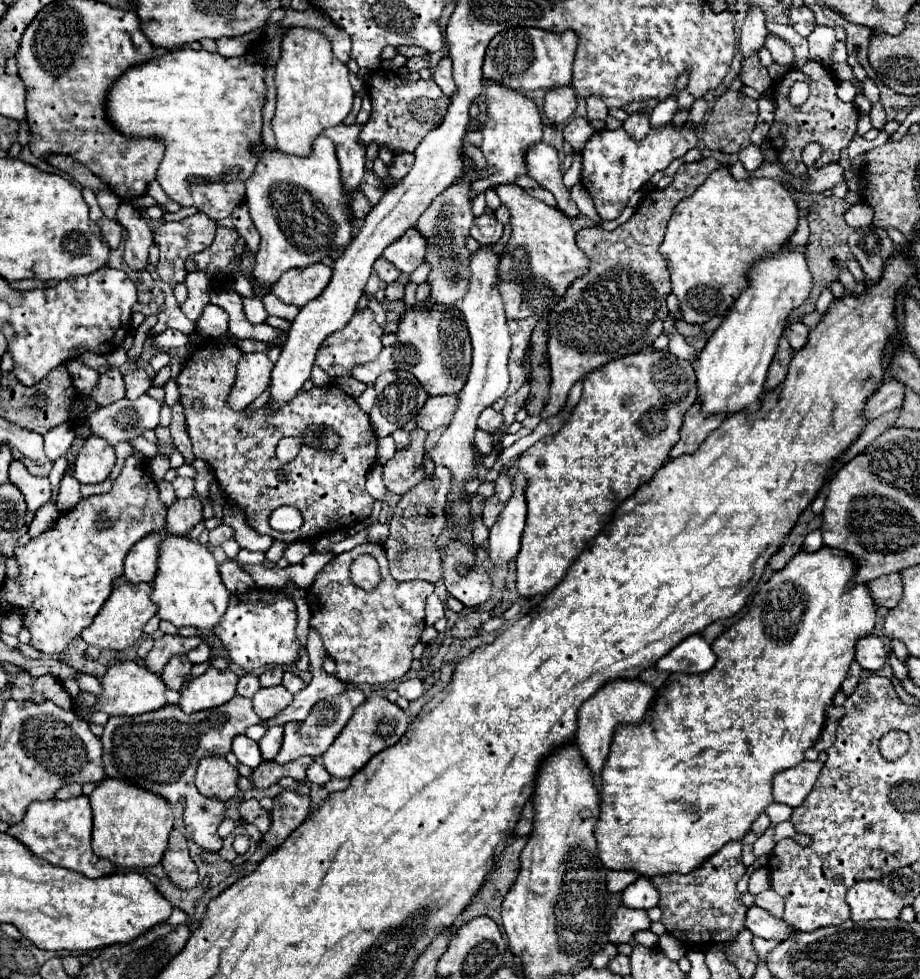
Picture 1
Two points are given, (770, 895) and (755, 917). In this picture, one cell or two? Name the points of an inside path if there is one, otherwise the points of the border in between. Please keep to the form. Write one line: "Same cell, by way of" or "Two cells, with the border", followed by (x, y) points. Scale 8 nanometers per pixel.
Two cells, with the border (755, 905), (760, 906), (760, 908), (763, 908), (766, 912), (769, 912), (772, 916), (775, 916), (779, 919), (783, 919)

